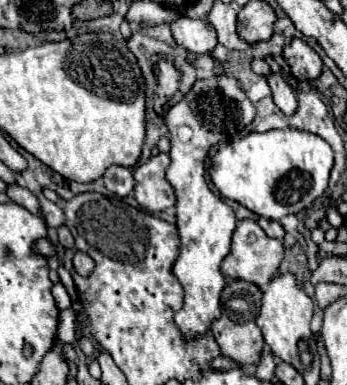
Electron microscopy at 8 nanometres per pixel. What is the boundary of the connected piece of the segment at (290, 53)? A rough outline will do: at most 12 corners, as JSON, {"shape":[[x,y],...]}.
{"shape":[[299,38],[283,58],[299,82],[321,74],[321,58]]}

